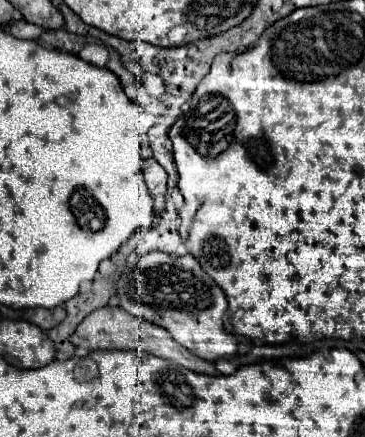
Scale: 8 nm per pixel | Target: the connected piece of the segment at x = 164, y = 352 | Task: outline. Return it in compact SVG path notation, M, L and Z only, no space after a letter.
M119 306L111 308L99 308L95 312L91 312L79 326L77 330L71 334L71 344L73 346L83 346L87 350L127 350L127 348L135 348L135 350L145 350L155 354L157 358L165 358L171 362L177 362L181 366L185 366L187 370L199 372L199 374L217 374L211 362L205 362L203 358L191 354L187 348L179 346L171 334L167 334L167 330L163 330L161 326L155 326L151 322L145 322L141 318L135 318L127 312L123 312Z

